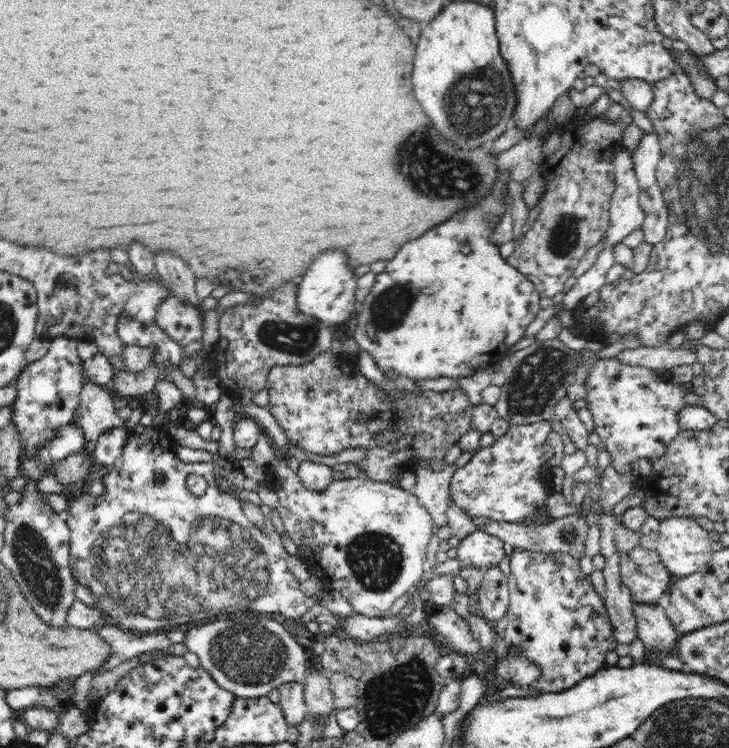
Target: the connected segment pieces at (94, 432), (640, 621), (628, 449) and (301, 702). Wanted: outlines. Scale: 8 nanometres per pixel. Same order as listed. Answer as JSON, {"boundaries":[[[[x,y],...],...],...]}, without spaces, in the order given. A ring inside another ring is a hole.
{"boundaries":[[[[89,380],[82,385],[80,405],[74,423],[84,433],[84,446],[80,453],[94,463],[93,454],[100,435],[108,429],[123,427],[125,420],[116,415],[118,403],[110,397],[109,387],[99,386]]],[[[632,601],[636,630],[647,650],[669,651],[680,633],[673,627],[665,610],[657,603]]],[[[617,357],[602,358],[592,368],[588,369],[588,376],[583,382],[586,389],[586,410],[592,414],[593,432],[604,443],[604,448],[610,454],[612,469],[618,475],[632,475],[639,460],[661,460],[668,450],[668,444],[680,434],[682,428],[678,423],[678,416],[686,408],[686,396],[690,393],[684,386],[676,386],[666,371],[638,364],[625,364]]],[[[298,681],[281,684],[279,705],[289,727],[300,726],[307,719],[307,706],[303,697],[304,685]]]]}

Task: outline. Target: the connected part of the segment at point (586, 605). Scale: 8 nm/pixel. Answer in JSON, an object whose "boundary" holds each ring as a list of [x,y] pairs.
{"boundary":[[[513,549],[510,555],[509,603],[506,614],[493,623],[495,633],[508,645],[516,646],[526,657],[538,662],[542,669],[540,680],[530,690],[559,693],[572,688],[584,677],[593,675],[604,667],[606,653],[617,645],[612,634],[610,617],[600,600],[590,576],[582,572],[579,559],[568,553],[548,554],[542,551]]]}

